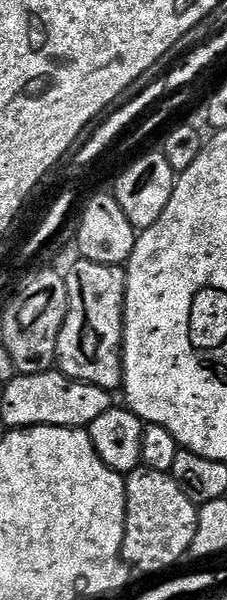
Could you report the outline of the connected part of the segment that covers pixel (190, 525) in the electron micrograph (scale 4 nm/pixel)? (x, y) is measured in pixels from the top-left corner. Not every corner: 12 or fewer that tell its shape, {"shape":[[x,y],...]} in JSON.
{"shape":[[171,474],[127,475],[124,561],[160,574],[187,555],[198,507]]}

